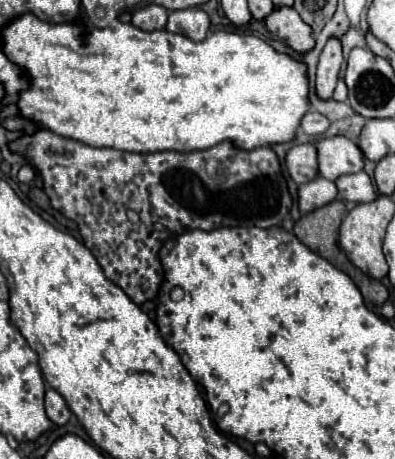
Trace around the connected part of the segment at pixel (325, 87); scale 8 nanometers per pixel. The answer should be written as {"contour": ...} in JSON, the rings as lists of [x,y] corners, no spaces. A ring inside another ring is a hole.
{"contour":[[[330,38],[320,54],[318,70],[316,70],[316,96],[320,100],[332,98],[332,92],[334,92],[336,82],[338,82],[338,72],[340,72],[342,60],[344,58],[342,58],[340,40]]]}

